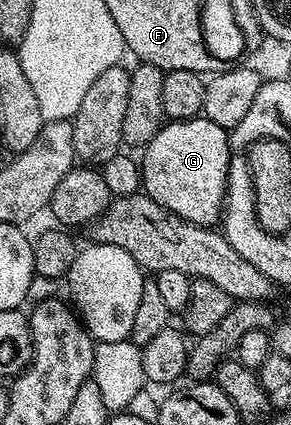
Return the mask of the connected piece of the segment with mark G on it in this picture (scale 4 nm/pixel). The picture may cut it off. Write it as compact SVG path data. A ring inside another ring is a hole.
M203 115L191 117L188 121L168 121L160 128L158 135L154 135L154 139L143 146L144 158L140 157L138 161L143 192L166 211L190 223L215 226L221 220L224 199L228 196L229 136L229 130L218 127L218 123L210 123L210 119Z

